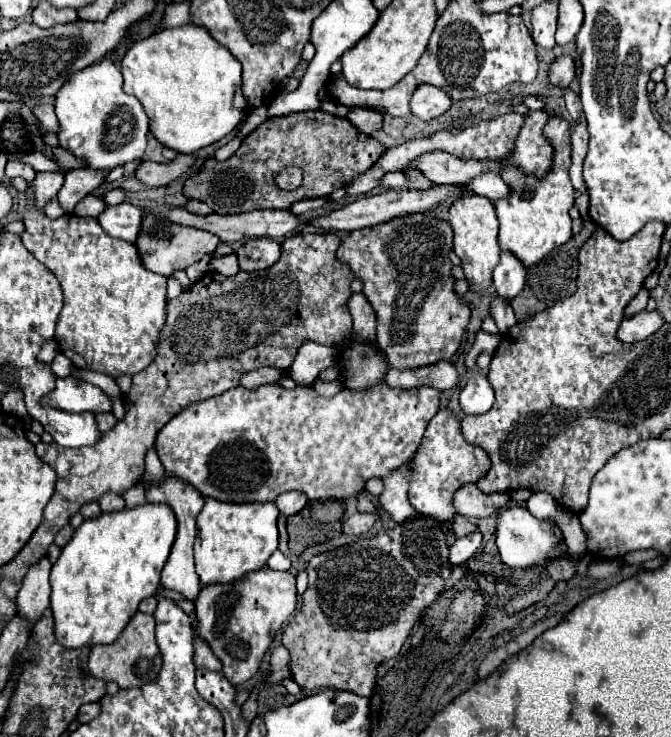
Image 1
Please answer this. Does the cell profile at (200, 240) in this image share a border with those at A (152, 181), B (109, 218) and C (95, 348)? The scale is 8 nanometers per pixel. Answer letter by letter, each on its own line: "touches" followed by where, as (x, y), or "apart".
A: apart
B: touches (139, 226)
C: touches (143, 264)

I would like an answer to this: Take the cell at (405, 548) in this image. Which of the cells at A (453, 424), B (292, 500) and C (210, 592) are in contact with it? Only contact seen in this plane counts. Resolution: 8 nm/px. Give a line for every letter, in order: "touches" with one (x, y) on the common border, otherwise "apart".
A: touches (431, 518)
B: apart
C: touches (288, 621)

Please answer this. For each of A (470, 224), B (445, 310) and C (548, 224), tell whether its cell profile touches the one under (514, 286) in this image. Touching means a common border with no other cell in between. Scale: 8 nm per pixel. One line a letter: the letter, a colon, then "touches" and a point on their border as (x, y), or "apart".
A: touches (495, 266)
B: apart
C: touches (516, 257)

